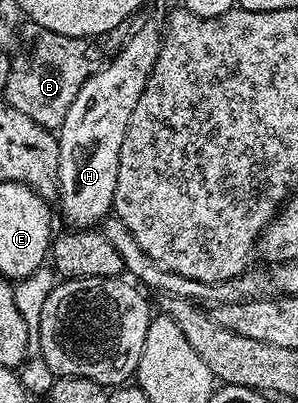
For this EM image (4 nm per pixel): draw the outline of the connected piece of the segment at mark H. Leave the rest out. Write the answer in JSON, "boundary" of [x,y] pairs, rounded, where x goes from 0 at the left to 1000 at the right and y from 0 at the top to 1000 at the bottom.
{"boundary":[[[503,47],[493,57],[477,57],[436,87],[436,99],[399,122],[383,136],[372,156],[356,156],[326,169],[312,186],[292,191],[275,203],[268,231],[255,231],[255,241],[242,251],[242,261],[228,270],[228,280],[215,290],[205,315],[191,318],[188,342],[195,347],[195,479],[188,486],[188,514],[208,521],[208,533],[221,541],[218,561],[235,568],[302,568],[319,558],[339,556],[342,546],[372,531],[383,511],[383,481],[389,479],[389,429],[403,419],[403,360],[416,360],[416,330],[430,320],[430,300],[443,290],[443,270],[456,270],[456,251],[470,251],[470,231],[483,221],[483,211],[497,201],[497,191],[510,181],[510,171],[523,161],[523,141],[544,119],[547,69],[517,47]]]}

